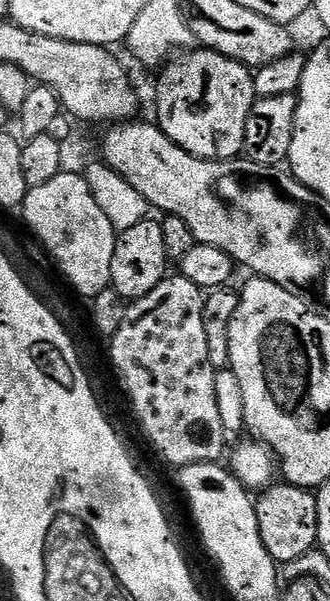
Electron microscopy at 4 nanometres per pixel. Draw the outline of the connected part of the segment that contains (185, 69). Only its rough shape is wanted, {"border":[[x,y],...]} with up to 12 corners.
{"border":[[217,51],[160,68],[156,126],[196,159],[238,158],[253,71]]}

